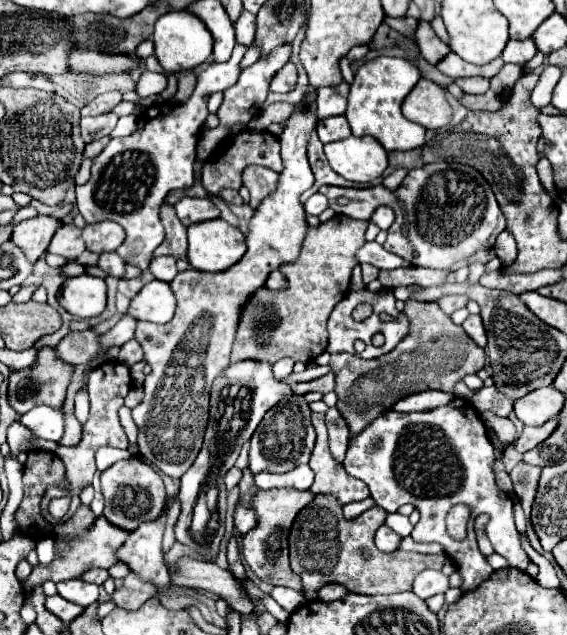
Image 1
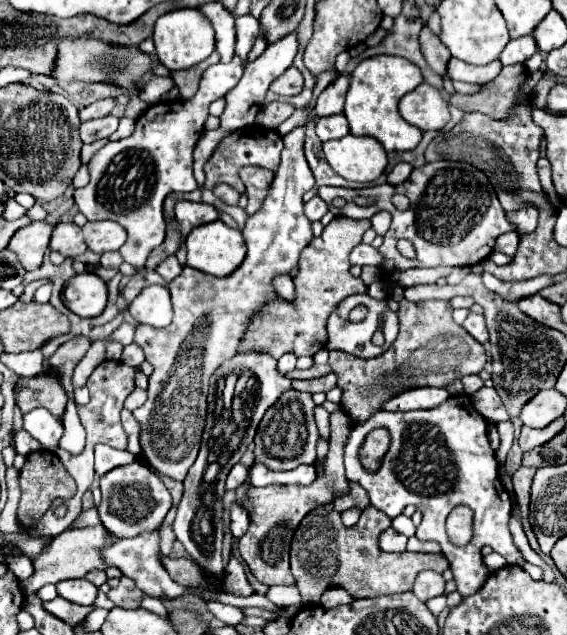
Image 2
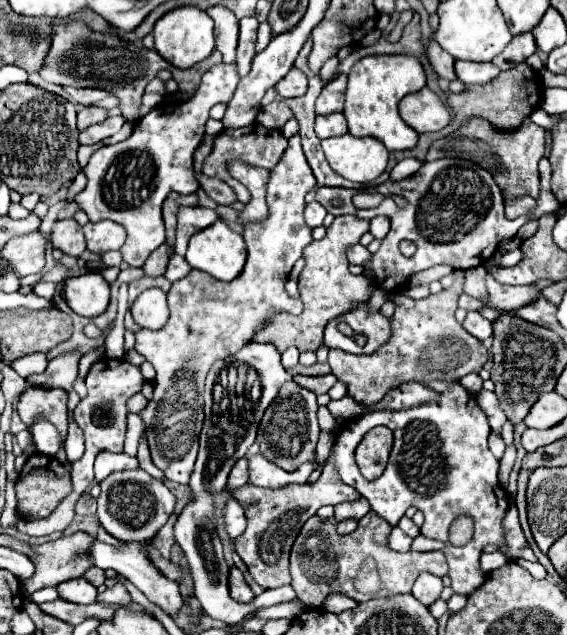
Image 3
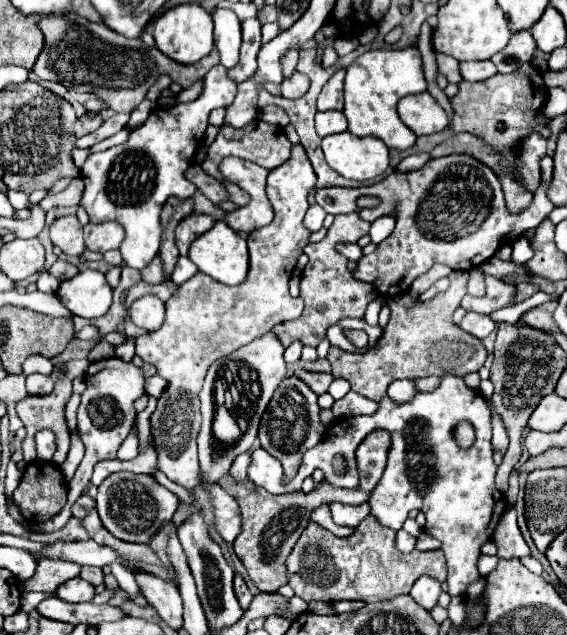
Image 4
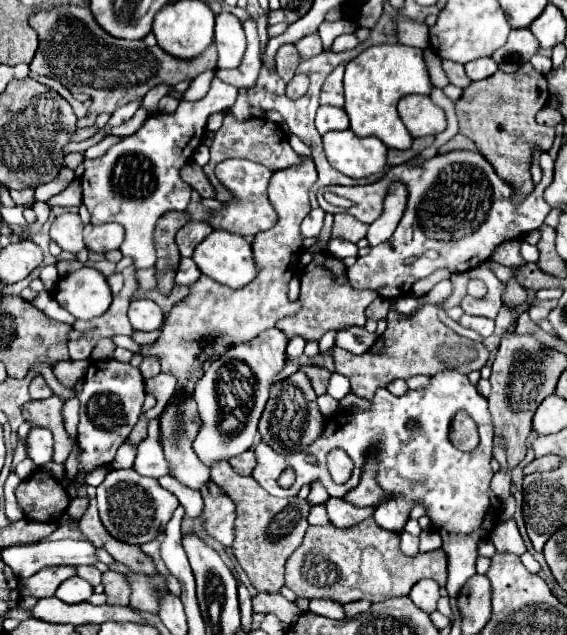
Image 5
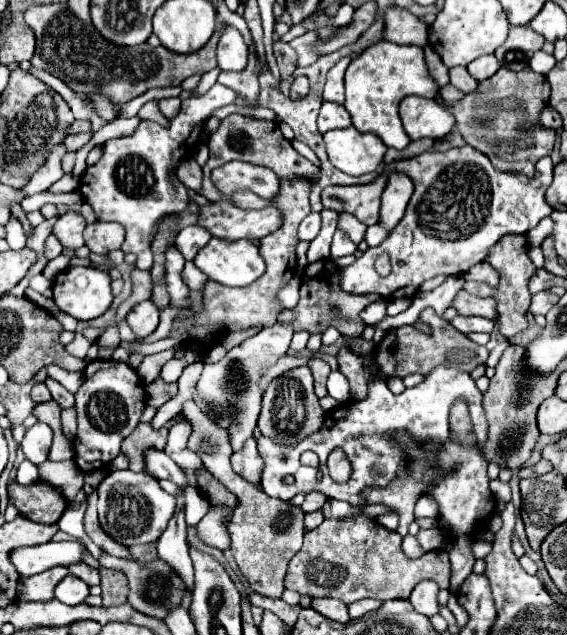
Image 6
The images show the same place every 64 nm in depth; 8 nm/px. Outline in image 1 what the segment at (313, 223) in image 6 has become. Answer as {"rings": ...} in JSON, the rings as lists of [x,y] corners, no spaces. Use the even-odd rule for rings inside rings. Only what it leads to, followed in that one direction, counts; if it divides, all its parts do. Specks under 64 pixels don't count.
{"rings":[[[316,192],[314,196],[310,196],[310,198],[306,200],[304,208],[306,208],[308,214],[312,214],[312,216],[320,216],[320,214],[328,208],[328,198],[322,196],[320,192]]]}

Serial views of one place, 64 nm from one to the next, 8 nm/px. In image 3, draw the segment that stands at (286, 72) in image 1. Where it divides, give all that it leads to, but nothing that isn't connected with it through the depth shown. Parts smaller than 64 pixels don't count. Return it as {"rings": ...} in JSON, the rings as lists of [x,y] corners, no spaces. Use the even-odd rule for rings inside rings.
{"rings":[[[292,68],[278,84],[276,84],[276,90],[282,98],[296,98],[296,96],[302,96],[306,90],[308,90],[308,78],[298,70],[298,68]]]}

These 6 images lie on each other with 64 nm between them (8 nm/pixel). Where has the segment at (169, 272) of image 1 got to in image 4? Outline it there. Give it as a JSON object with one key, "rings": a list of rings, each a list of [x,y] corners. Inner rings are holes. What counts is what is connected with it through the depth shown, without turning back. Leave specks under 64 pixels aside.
{"rings":[[[180,256],[180,258],[178,258],[178,264],[176,264],[176,268],[174,268],[174,274],[172,274],[172,282],[184,284],[186,280],[190,280],[190,278],[196,276],[196,274],[198,274],[196,264],[194,264],[190,258]]]}

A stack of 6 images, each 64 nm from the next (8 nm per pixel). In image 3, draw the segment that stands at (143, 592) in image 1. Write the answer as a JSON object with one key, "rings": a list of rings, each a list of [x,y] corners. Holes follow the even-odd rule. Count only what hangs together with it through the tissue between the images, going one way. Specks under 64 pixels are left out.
{"rings":[[[116,584],[114,588],[108,588],[106,592],[98,594],[98,602],[108,602],[108,604],[118,604],[118,606],[124,606],[124,604],[130,604],[130,594],[126,592],[126,588],[122,584]]]}

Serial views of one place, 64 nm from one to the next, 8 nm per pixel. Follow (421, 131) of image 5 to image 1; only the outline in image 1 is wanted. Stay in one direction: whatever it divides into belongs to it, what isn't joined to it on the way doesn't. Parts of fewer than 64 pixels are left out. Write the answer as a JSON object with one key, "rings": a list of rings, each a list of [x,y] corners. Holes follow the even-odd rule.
{"rings":[[[420,80],[402,102],[402,114],[428,130],[438,130],[452,120],[444,90],[432,80]]]}

